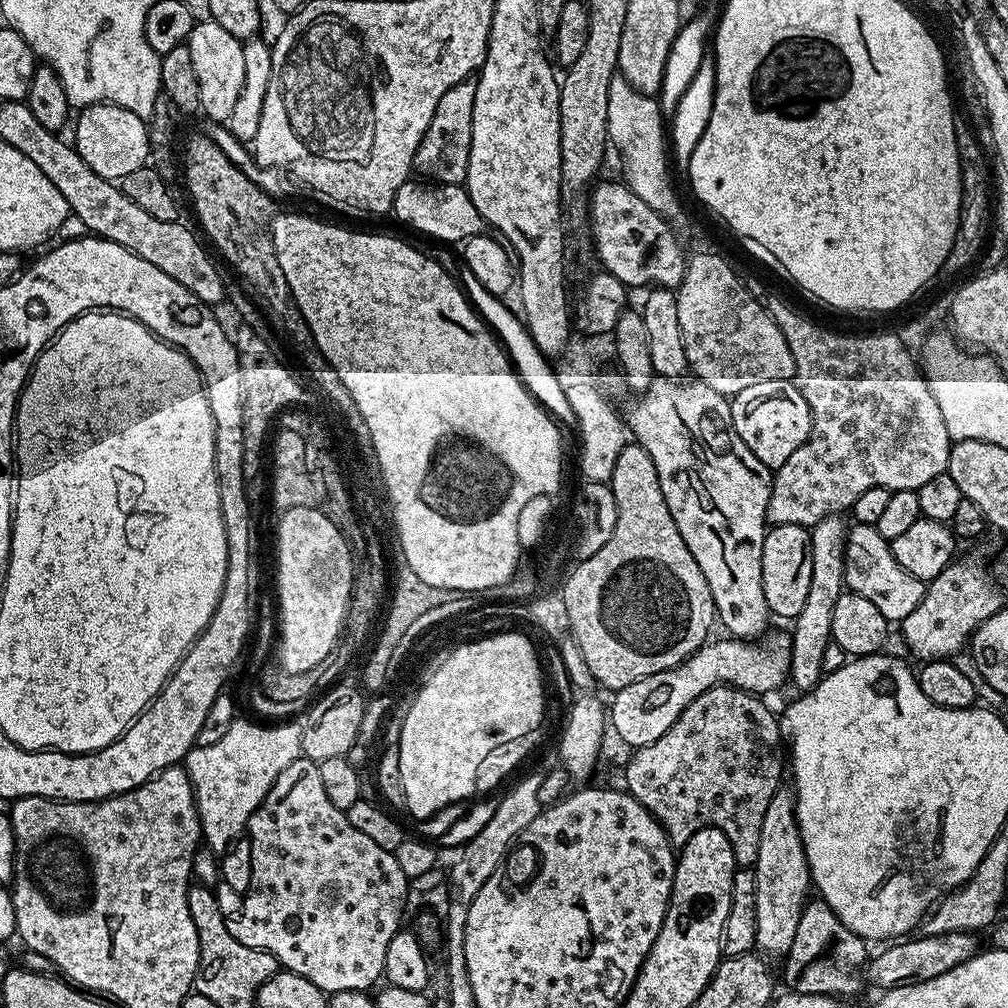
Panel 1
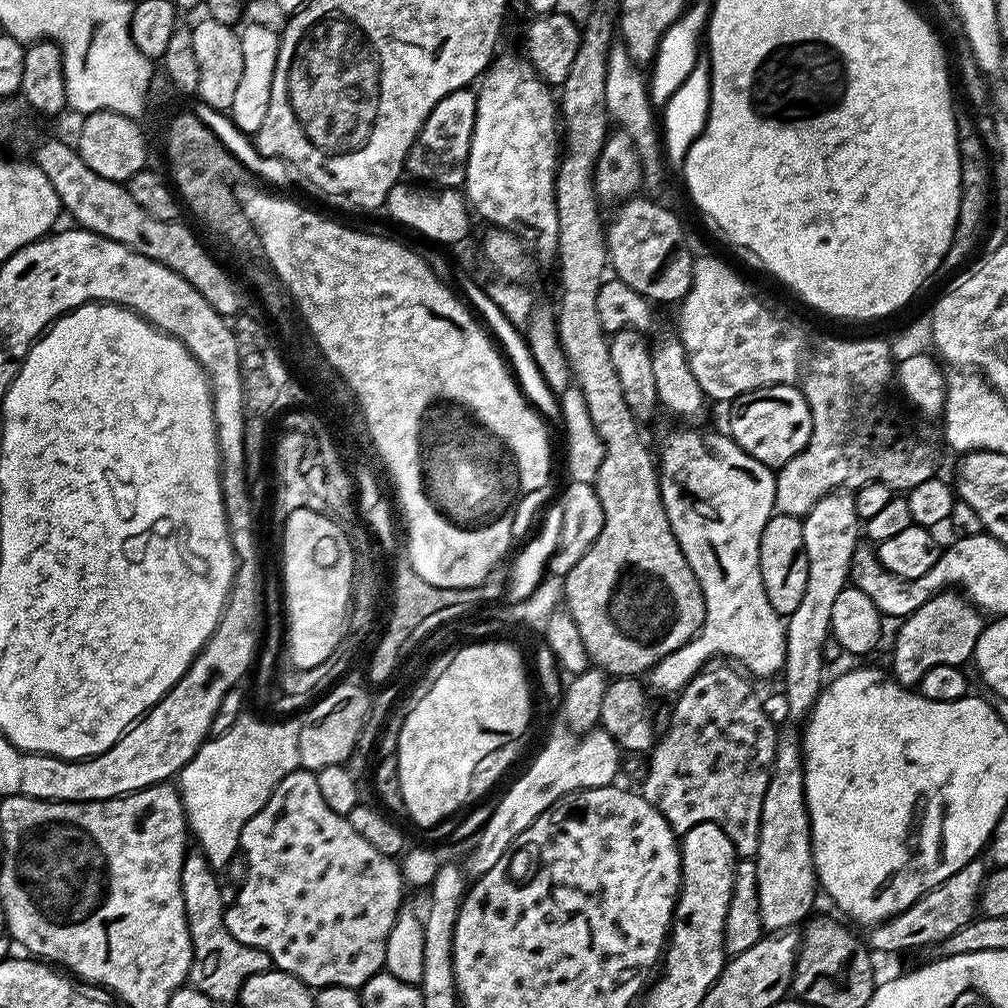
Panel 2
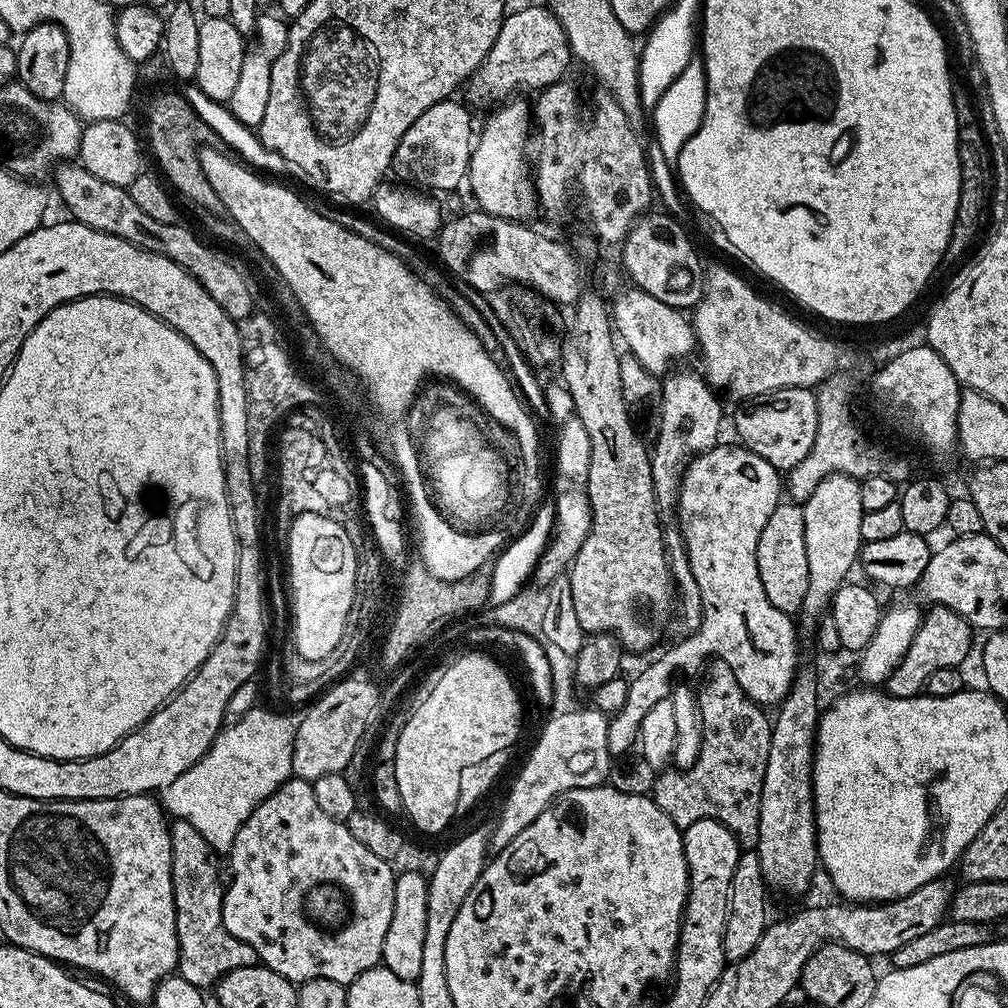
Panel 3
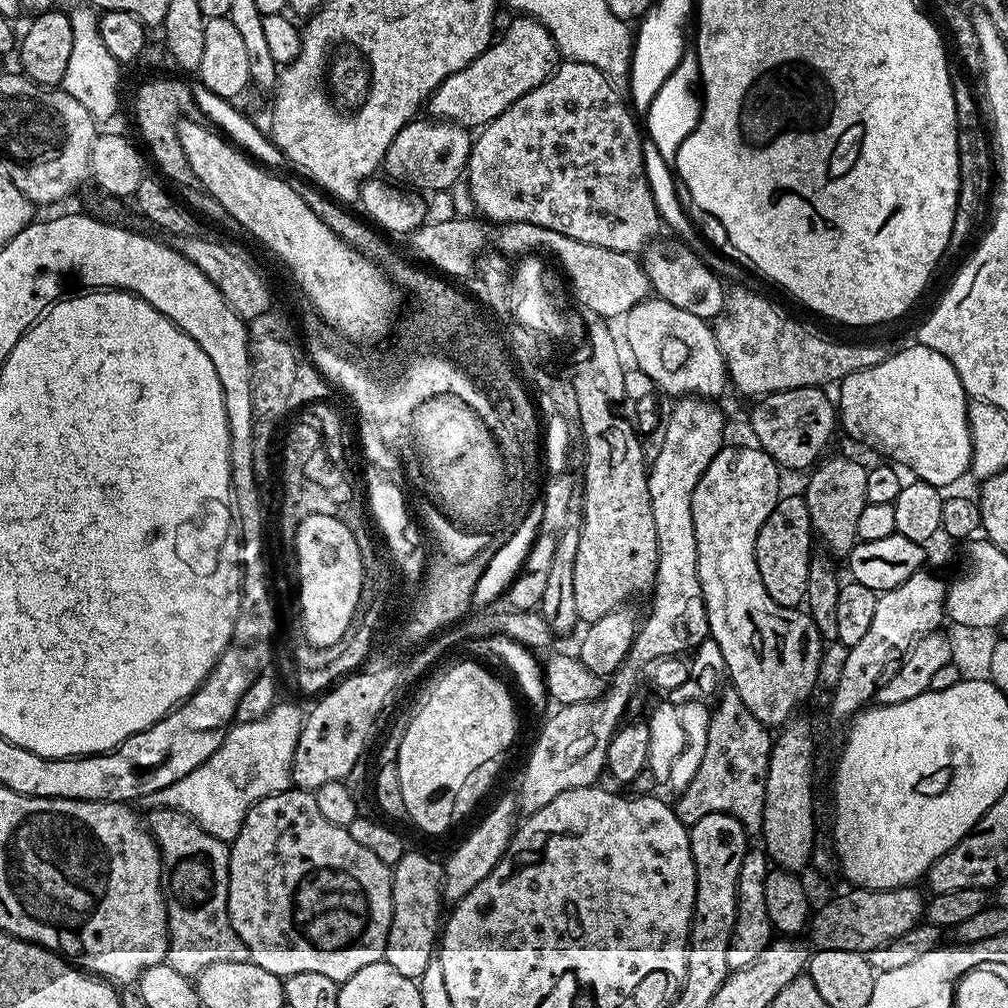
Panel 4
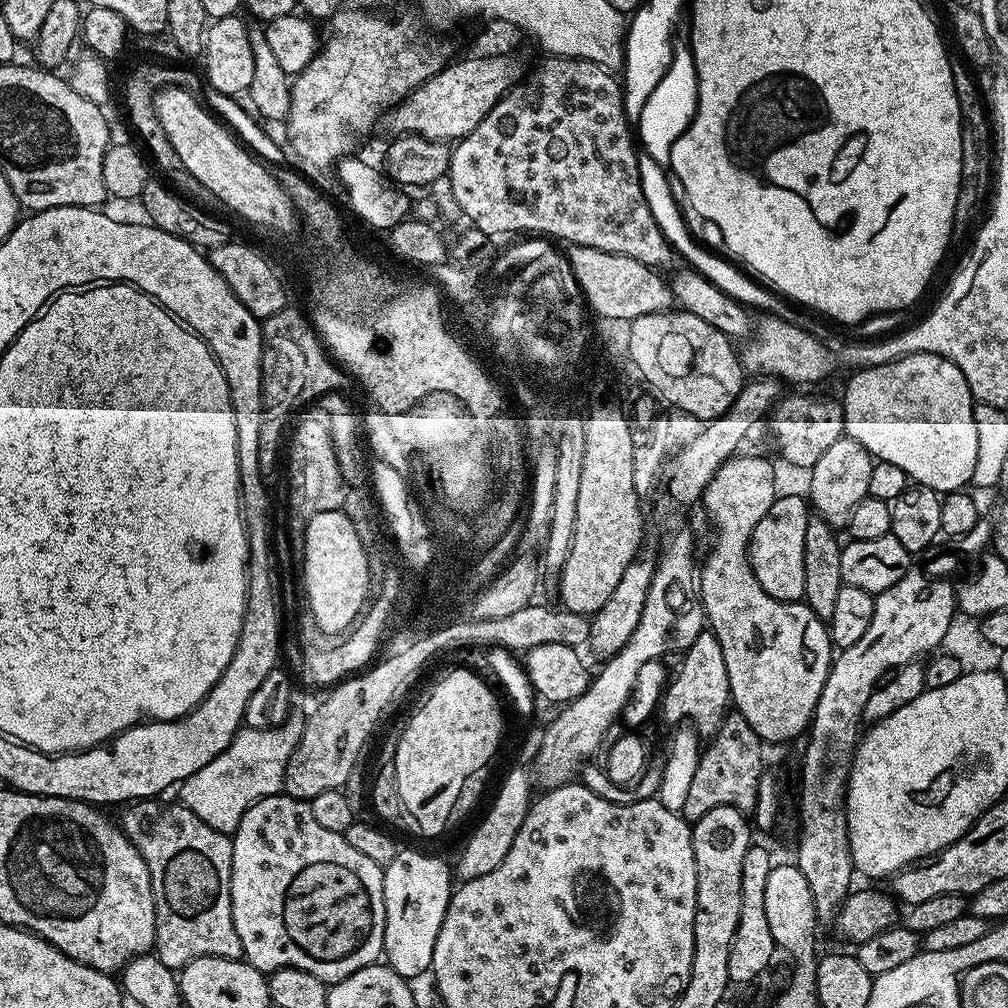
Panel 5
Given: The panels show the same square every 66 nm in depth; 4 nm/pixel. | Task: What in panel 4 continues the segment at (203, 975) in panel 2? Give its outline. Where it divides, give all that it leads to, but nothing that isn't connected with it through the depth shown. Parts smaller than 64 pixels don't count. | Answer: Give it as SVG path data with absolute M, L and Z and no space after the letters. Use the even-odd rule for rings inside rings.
M159 806L151 809L148 820L146 816L146 827L152 834L152 839L160 848L160 877L164 883L164 905L166 906L166 914L168 915L168 954L166 963L174 966L174 970L178 970L178 974L195 978L200 975L202 970L206 970L208 966L214 966L216 962L242 962L249 959L248 947L246 942L242 942L242 938L238 938L238 934L234 930L234 926L230 922L230 914L228 913L228 853L229 845L223 840L214 838L214 834L206 834L206 830L202 830L202 826L198 826L198 822L194 822L194 818L187 816L182 810L177 808L161 808Z

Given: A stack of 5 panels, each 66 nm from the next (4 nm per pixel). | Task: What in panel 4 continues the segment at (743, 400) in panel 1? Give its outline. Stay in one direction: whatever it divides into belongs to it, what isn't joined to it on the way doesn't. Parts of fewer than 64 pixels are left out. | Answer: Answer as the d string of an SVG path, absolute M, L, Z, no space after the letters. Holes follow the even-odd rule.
M823 387L791 388L785 392L769 392L767 396L757 399L752 408L752 432L756 435L755 443L770 458L780 465L781 469L811 469L825 455L824 447L832 440L832 431L838 428L838 408L827 396Z

